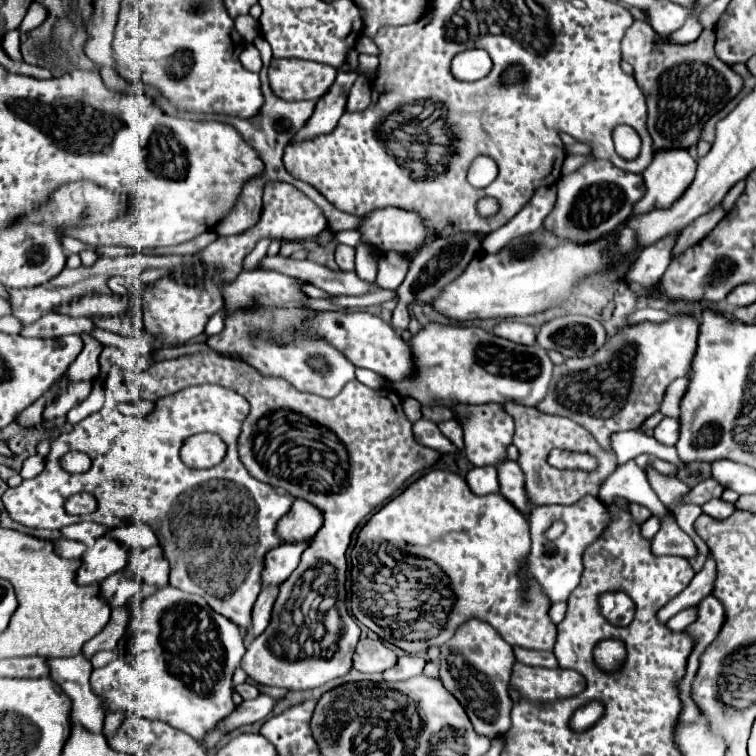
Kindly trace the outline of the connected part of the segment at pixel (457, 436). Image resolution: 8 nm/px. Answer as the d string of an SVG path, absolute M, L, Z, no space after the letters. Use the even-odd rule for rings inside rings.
M453 418L453 420L447 420L447 422L441 422L439 424L439 430L457 446L457 448L463 448L463 428L461 424Z

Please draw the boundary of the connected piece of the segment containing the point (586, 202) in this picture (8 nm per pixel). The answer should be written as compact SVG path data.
M589 160L573 174L559 182L557 204L543 222L543 228L563 240L589 244L603 238L631 214L631 206L645 194L645 184L639 174L623 172L609 160Z

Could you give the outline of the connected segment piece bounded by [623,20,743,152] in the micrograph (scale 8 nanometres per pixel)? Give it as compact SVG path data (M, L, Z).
M635 20L633 26L627 30L623 38L623 60L633 66L635 80L647 100L647 130L653 138L653 152L673 148L687 150L693 144L697 144L705 122L741 92L743 78L735 74L727 64L721 64L721 60L717 60L713 46L715 46L713 30L703 30L701 36L689 44L673 44L667 40L659 44L659 36L653 32L653 28L649 28L645 20Z

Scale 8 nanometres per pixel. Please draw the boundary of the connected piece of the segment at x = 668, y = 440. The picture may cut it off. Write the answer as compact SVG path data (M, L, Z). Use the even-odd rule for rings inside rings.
M663 418L655 428L655 438L661 440L661 444L677 444L679 428L681 428L679 418Z

